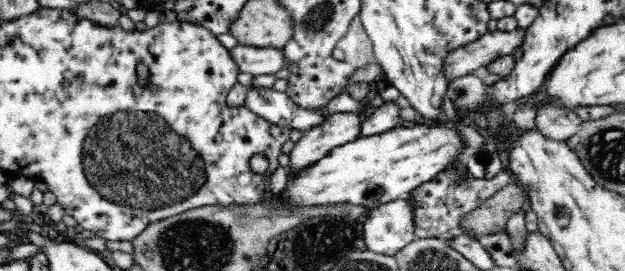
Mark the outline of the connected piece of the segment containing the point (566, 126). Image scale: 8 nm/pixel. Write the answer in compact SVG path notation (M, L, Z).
M544 105L538 108L535 117L535 127L548 139L567 141L578 133L582 119L576 110L557 105Z

